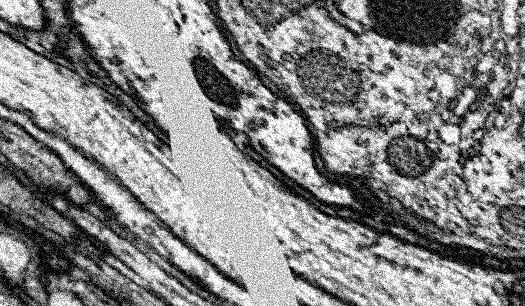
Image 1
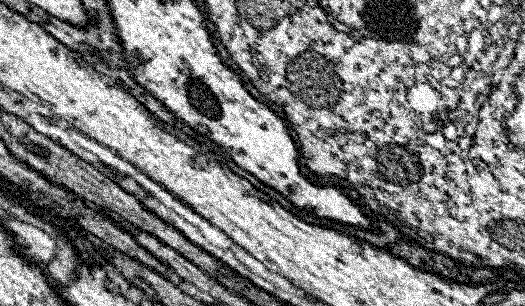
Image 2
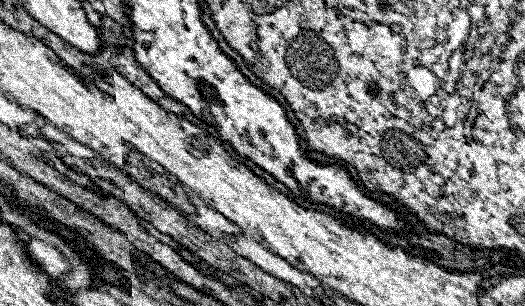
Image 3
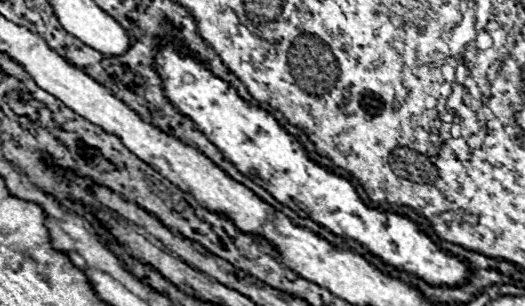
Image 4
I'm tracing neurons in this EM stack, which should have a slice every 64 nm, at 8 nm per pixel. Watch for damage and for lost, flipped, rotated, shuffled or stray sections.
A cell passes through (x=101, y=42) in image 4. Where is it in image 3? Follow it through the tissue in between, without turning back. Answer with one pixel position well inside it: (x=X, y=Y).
(x=61, y=12)

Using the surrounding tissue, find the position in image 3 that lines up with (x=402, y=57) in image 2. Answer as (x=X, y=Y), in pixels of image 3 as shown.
(x=401, y=42)

